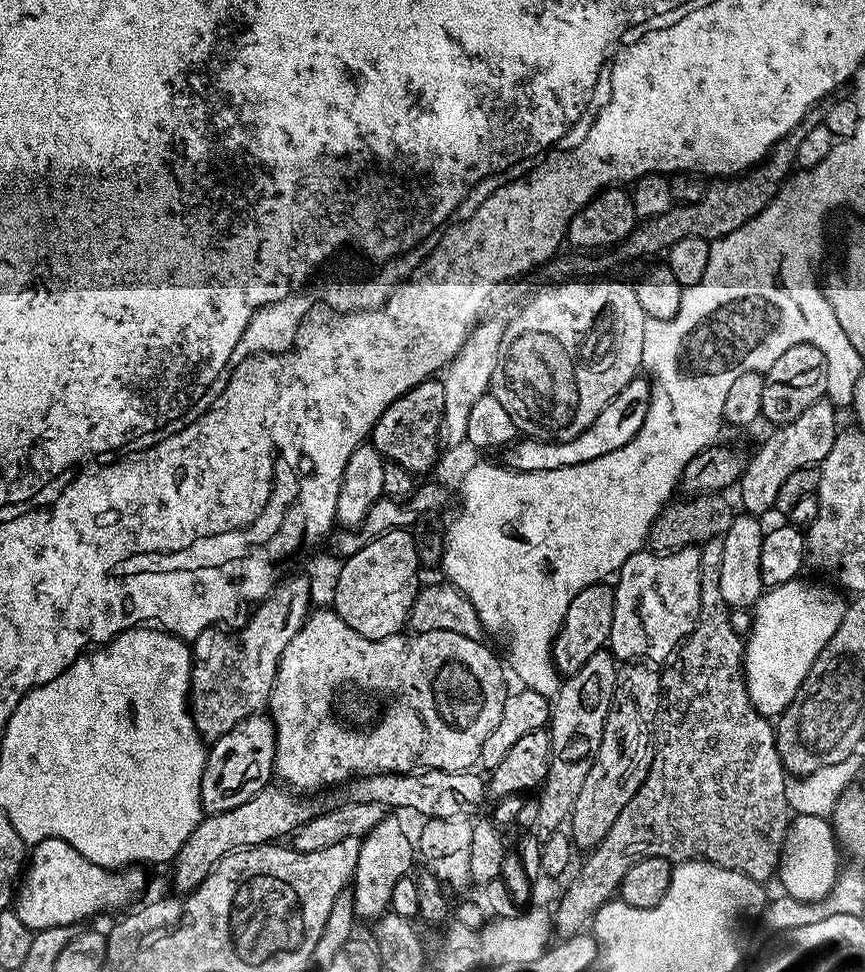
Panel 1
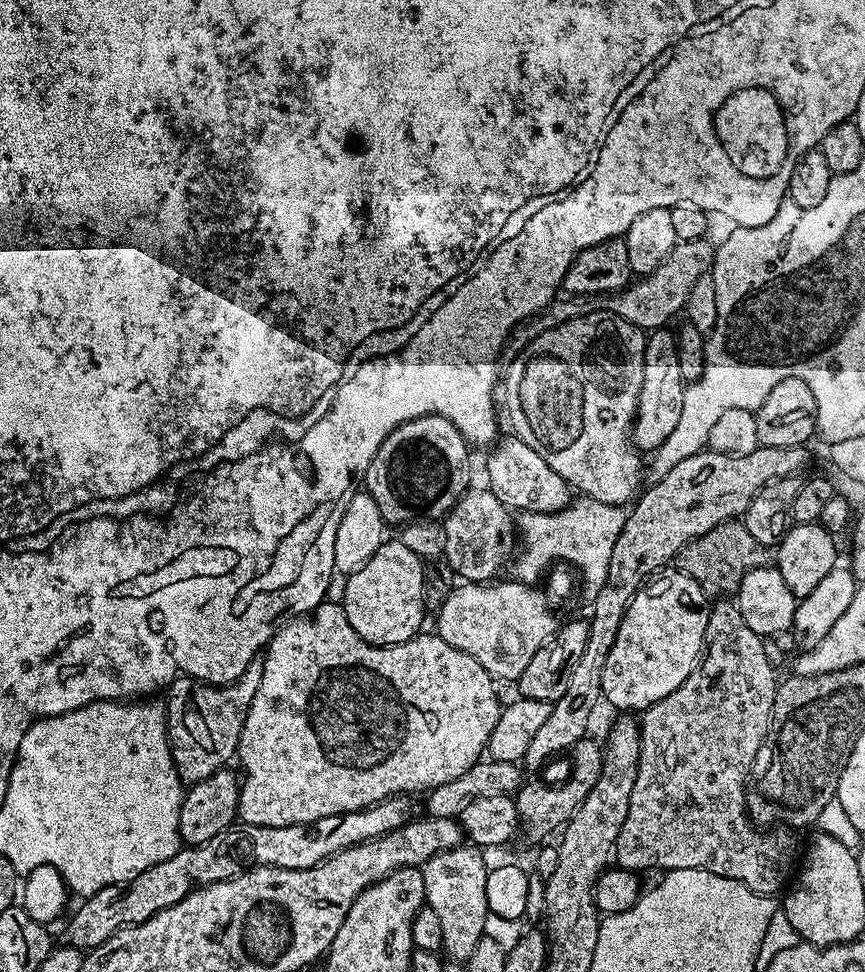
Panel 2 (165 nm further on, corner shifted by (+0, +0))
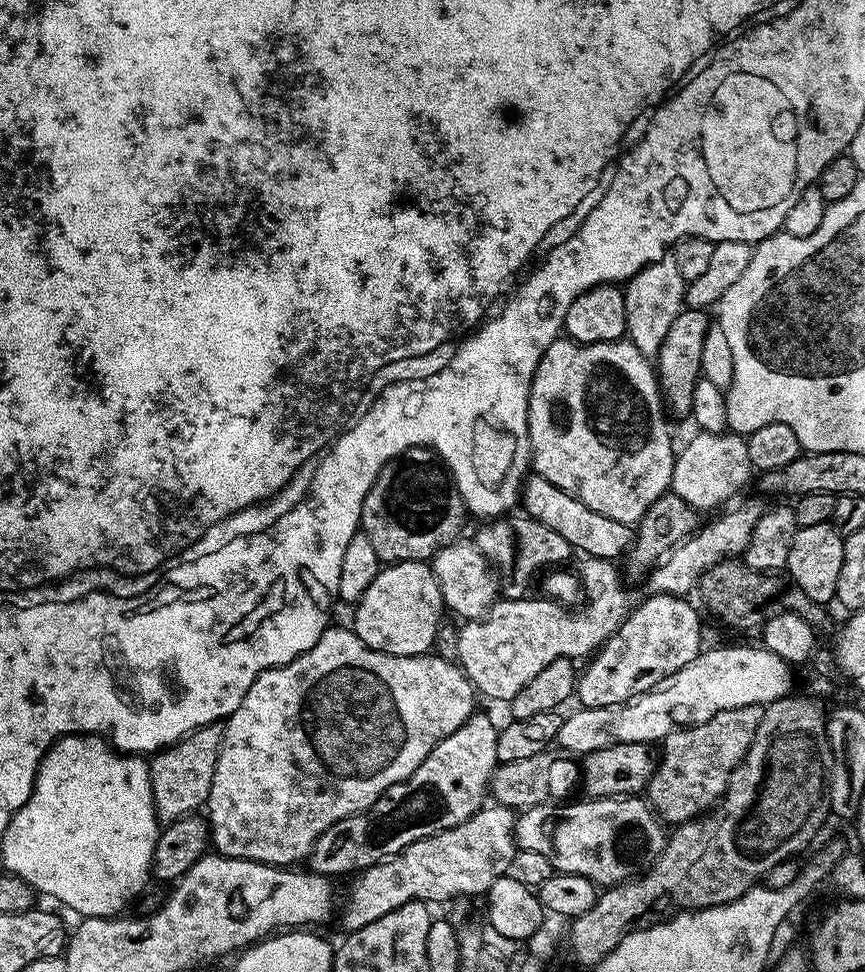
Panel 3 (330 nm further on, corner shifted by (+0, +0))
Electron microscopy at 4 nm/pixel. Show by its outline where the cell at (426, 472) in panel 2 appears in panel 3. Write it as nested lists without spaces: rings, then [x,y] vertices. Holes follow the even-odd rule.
[[[408,448],[378,474],[362,502],[360,528],[385,565],[400,560],[431,561],[442,546],[461,539],[466,509],[460,491],[433,448]]]

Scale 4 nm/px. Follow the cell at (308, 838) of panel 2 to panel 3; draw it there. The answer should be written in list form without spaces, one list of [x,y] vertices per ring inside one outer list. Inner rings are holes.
[[[473,714],[465,724],[458,726],[458,730],[454,730],[454,734],[442,738],[442,742],[438,742],[438,746],[426,754],[422,766],[418,766],[414,774],[387,788],[366,811],[342,818],[327,828],[318,842],[314,842],[312,852],[306,859],[307,867],[319,876],[329,878],[344,876],[347,872],[362,873],[365,868],[397,856],[406,846],[422,838],[430,838],[430,834],[438,834],[466,822],[478,809],[485,807],[484,795],[485,798],[489,795],[492,772],[498,765],[498,724],[490,717],[480,715]]]

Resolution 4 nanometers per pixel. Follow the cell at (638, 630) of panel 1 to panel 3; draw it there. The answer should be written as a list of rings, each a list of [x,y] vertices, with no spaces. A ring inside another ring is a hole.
[[[652,594],[640,605],[633,607],[628,616],[620,624],[620,629],[612,633],[606,643],[600,645],[598,651],[587,661],[588,669],[579,673],[576,682],[575,699],[583,707],[614,706],[624,704],[635,696],[650,692],[673,676],[686,662],[694,662],[694,658],[702,651],[700,644],[700,616],[691,604],[691,599],[682,596],[661,596]]]

